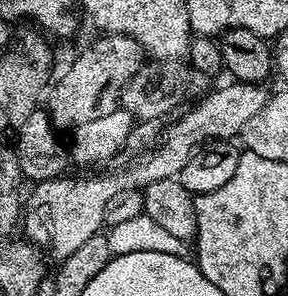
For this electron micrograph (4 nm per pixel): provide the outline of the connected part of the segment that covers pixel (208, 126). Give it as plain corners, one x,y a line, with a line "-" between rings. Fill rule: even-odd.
243,81
229,84
223,89
212,90
203,101
196,102
171,129
169,126
163,132
158,144
149,153
114,171
118,173
106,173
103,177
63,175
54,181
37,182
31,188
34,190
24,209
25,236
43,250
51,262
61,263
103,228
107,209
121,193
129,189
143,191
156,180
177,178
195,147
237,138
244,123
248,123
248,119
264,107
268,93
262,90
265,88
261,84
249,85

